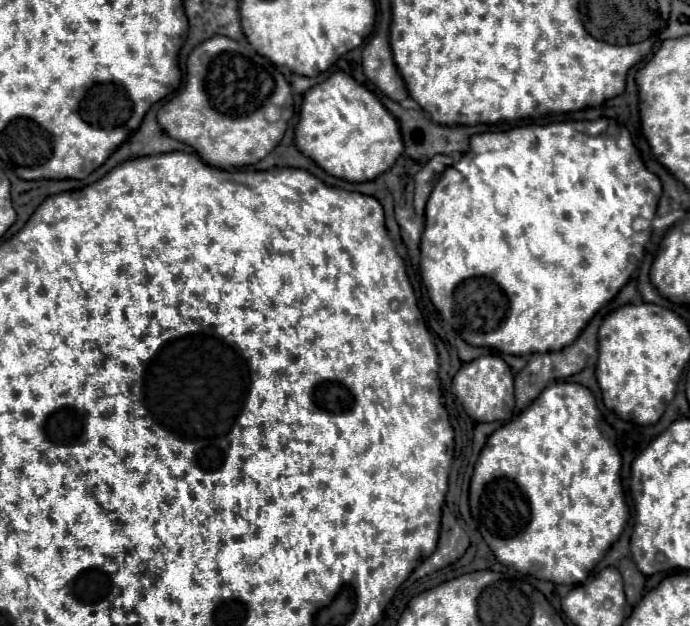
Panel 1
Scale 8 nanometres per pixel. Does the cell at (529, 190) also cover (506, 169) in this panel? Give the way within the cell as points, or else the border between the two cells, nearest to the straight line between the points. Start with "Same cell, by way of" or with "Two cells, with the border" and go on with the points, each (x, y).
Same cell, by way of (526, 191), (516, 184)

